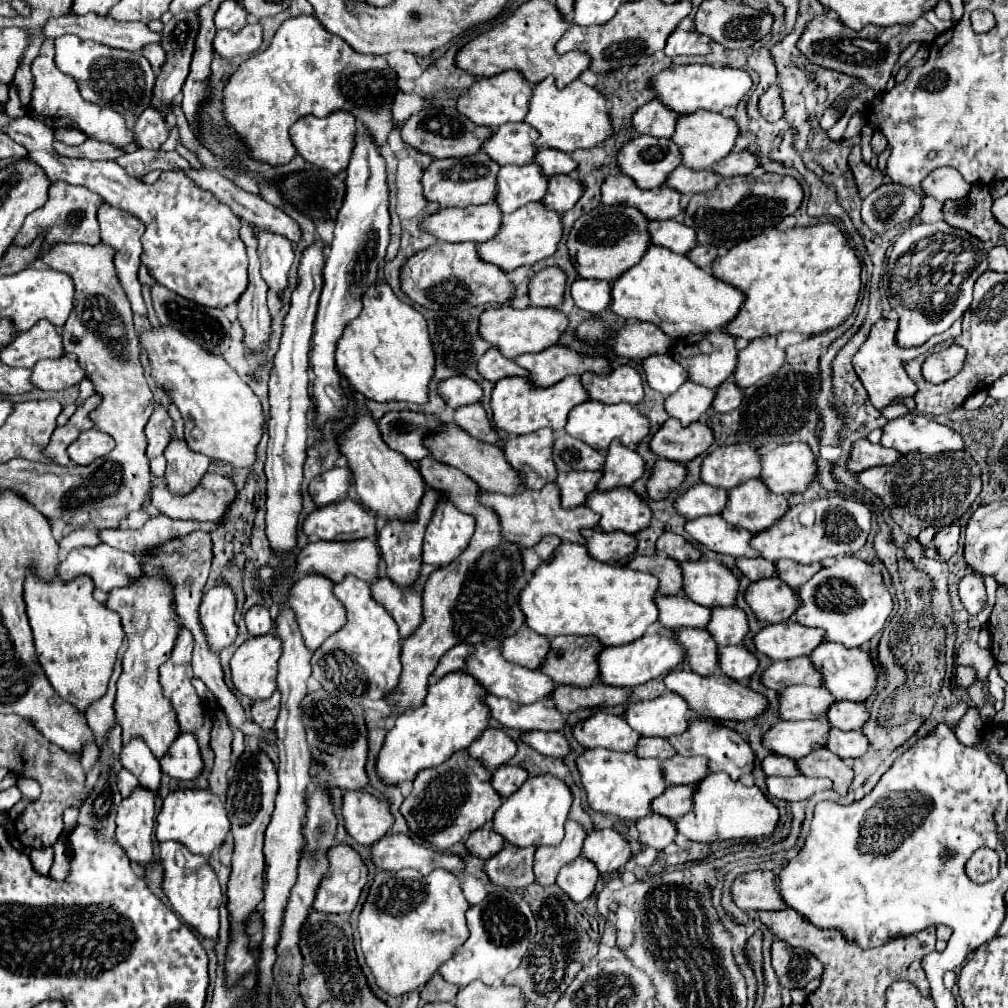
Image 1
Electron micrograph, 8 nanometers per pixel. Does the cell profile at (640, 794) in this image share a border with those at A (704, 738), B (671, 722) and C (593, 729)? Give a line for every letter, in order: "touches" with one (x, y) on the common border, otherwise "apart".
A: apart
B: apart
C: touches (610, 749)

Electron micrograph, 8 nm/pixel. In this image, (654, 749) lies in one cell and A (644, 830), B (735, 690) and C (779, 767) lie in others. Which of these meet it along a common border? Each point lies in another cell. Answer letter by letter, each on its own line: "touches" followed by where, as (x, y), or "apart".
A: apart
B: apart
C: apart

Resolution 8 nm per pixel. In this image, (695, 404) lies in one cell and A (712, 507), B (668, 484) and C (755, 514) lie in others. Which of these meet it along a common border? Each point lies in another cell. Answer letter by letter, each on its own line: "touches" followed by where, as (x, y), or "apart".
A: apart
B: apart
C: apart

